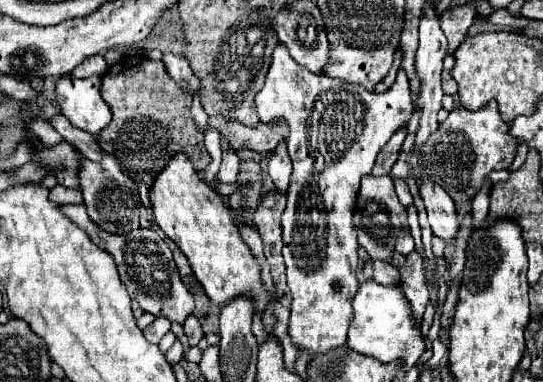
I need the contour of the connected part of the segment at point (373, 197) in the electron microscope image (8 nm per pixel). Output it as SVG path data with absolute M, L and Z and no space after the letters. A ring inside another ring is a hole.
M372 175L364 177L360 193L358 193L358 207L354 211L354 225L358 231L360 247L364 247L374 261L388 263L392 259L400 231L408 227L406 207L400 205L394 193L394 183L388 175L386 177L372 177Z

